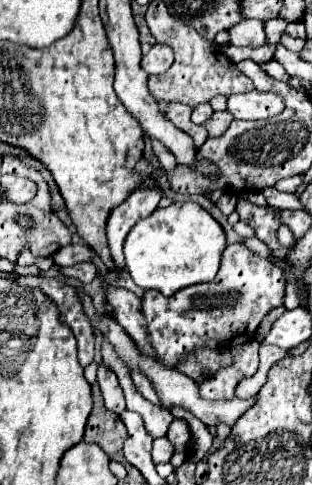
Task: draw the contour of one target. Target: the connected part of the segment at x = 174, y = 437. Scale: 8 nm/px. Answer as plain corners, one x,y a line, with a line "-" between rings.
171,422
169,432
167,432
169,442
175,446
175,456
171,458
170,463
179,468
185,458
187,458
187,446
189,446
189,426
185,426
185,422

